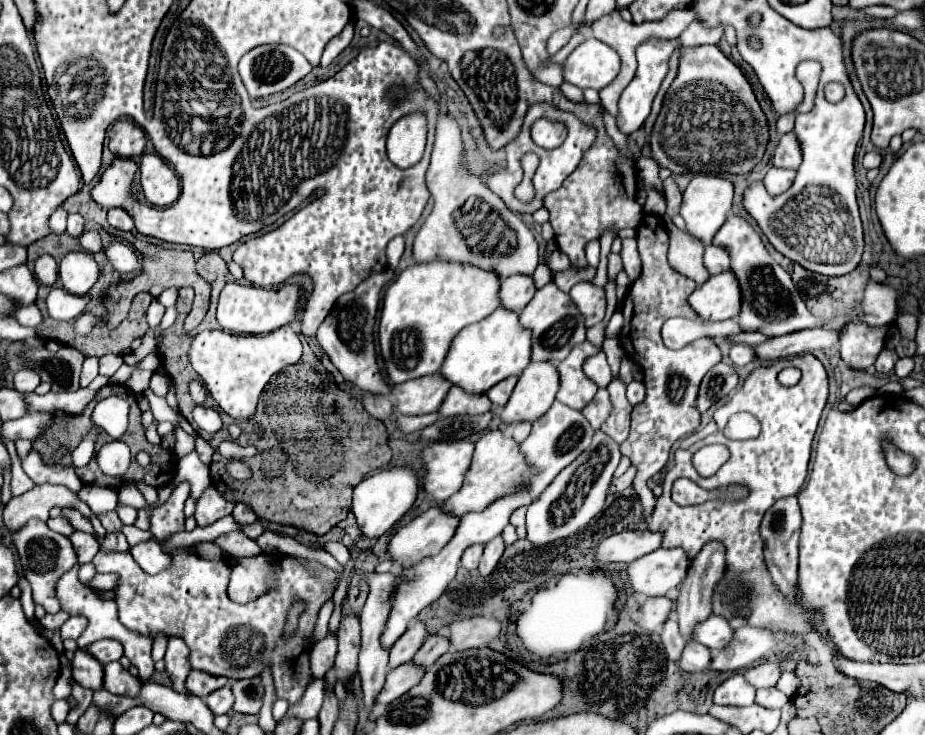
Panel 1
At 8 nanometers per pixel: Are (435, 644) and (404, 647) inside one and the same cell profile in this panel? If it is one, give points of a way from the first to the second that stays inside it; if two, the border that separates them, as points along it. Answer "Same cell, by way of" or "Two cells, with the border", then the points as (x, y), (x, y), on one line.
Two cells, with the border (413, 661), (413, 656), (417, 654), (419, 648), (421, 648), (421, 646), (424, 644), (424, 641), (426, 640), (426, 637), (428, 637), (430, 632)

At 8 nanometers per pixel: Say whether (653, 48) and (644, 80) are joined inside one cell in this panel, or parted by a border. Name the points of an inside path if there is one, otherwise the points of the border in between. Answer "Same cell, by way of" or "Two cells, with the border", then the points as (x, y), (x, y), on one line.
Same cell, by way of (643, 64)

